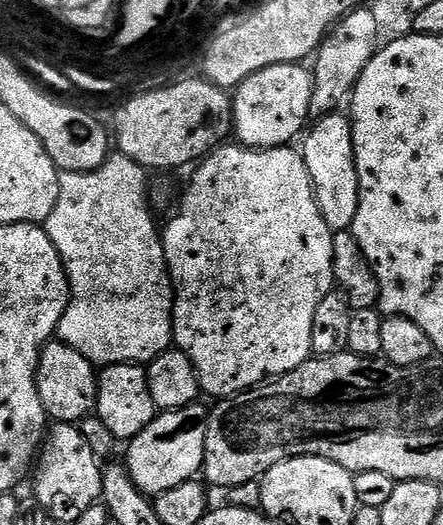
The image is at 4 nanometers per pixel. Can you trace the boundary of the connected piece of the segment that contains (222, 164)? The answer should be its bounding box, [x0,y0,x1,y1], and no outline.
[163,143,335,398]

